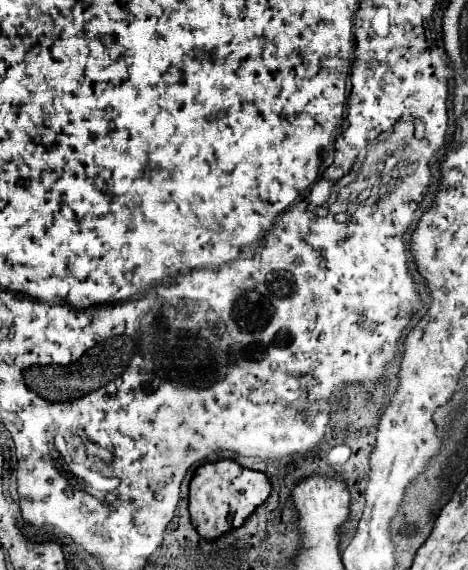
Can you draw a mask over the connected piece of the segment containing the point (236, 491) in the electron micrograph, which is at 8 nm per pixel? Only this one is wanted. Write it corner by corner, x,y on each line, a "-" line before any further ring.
224,459
218,463
204,463
196,469
194,479
190,481
188,501
192,525
206,541
220,539
228,531
242,527
244,519
248,519
248,515
268,499
270,489
270,481
264,473
244,469
236,461

